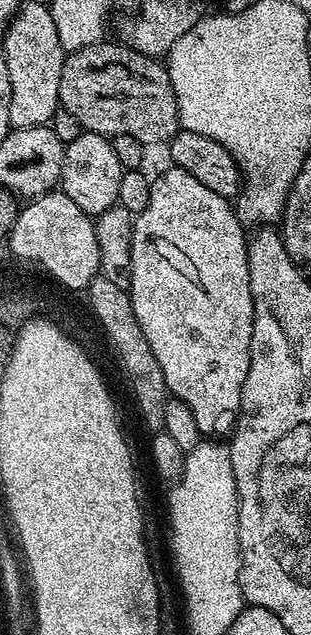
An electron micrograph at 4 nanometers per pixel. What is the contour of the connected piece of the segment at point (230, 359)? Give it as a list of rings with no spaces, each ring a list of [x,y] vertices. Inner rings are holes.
[[[167,167],[167,170],[151,183],[149,207],[135,217],[135,226],[131,236],[131,302],[133,315],[137,315],[137,323],[141,323],[141,331],[145,331],[145,339],[149,339],[149,347],[153,347],[153,355],[157,355],[157,363],[161,363],[161,371],[165,375],[168,394],[174,400],[185,403],[189,411],[193,411],[193,419],[197,419],[200,434],[207,439],[223,439],[235,428],[241,407],[241,391],[245,383],[245,375],[249,375],[249,359],[251,358],[251,336],[253,335],[253,295],[249,287],[249,263],[247,262],[248,234],[243,233],[244,222],[240,221],[234,204],[228,198],[217,195],[217,191],[209,191],[198,179],[193,179],[189,171]]]

